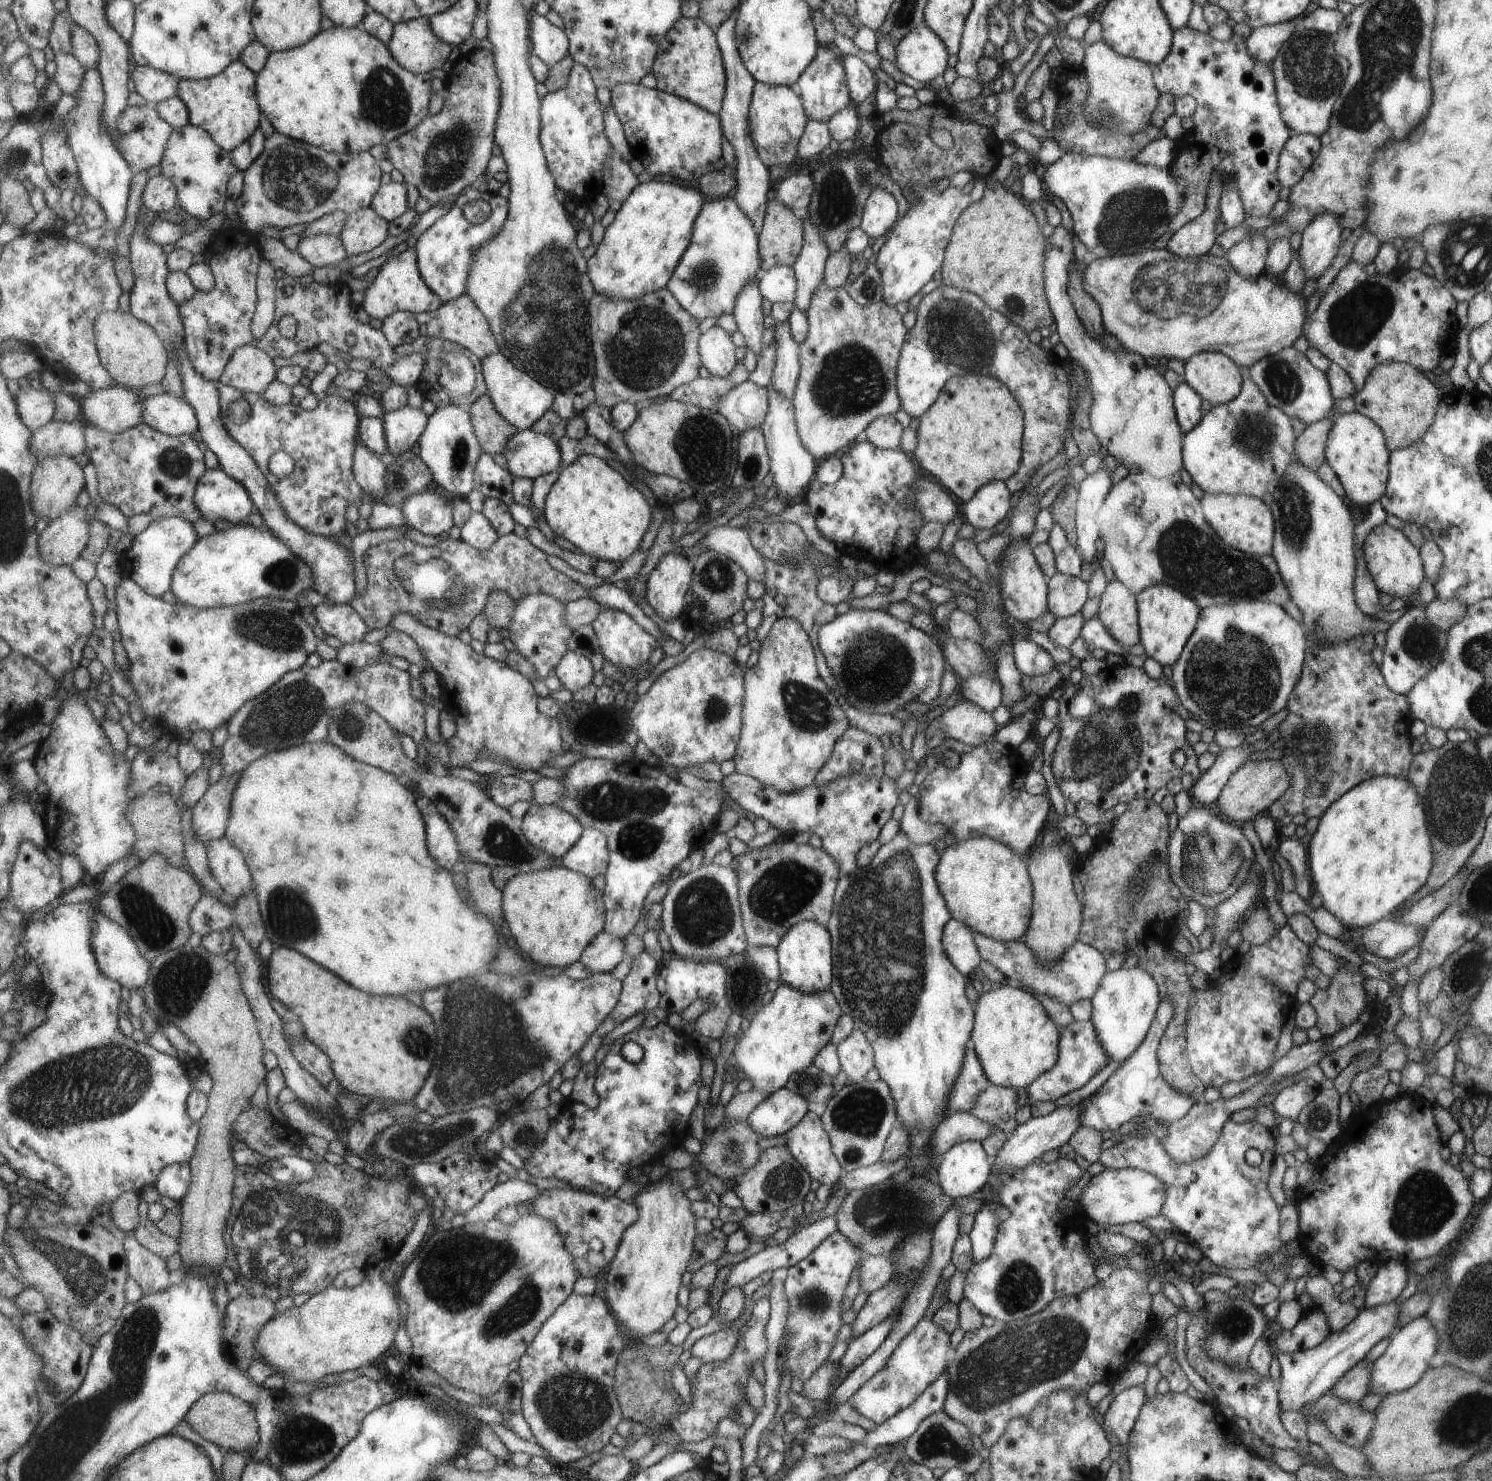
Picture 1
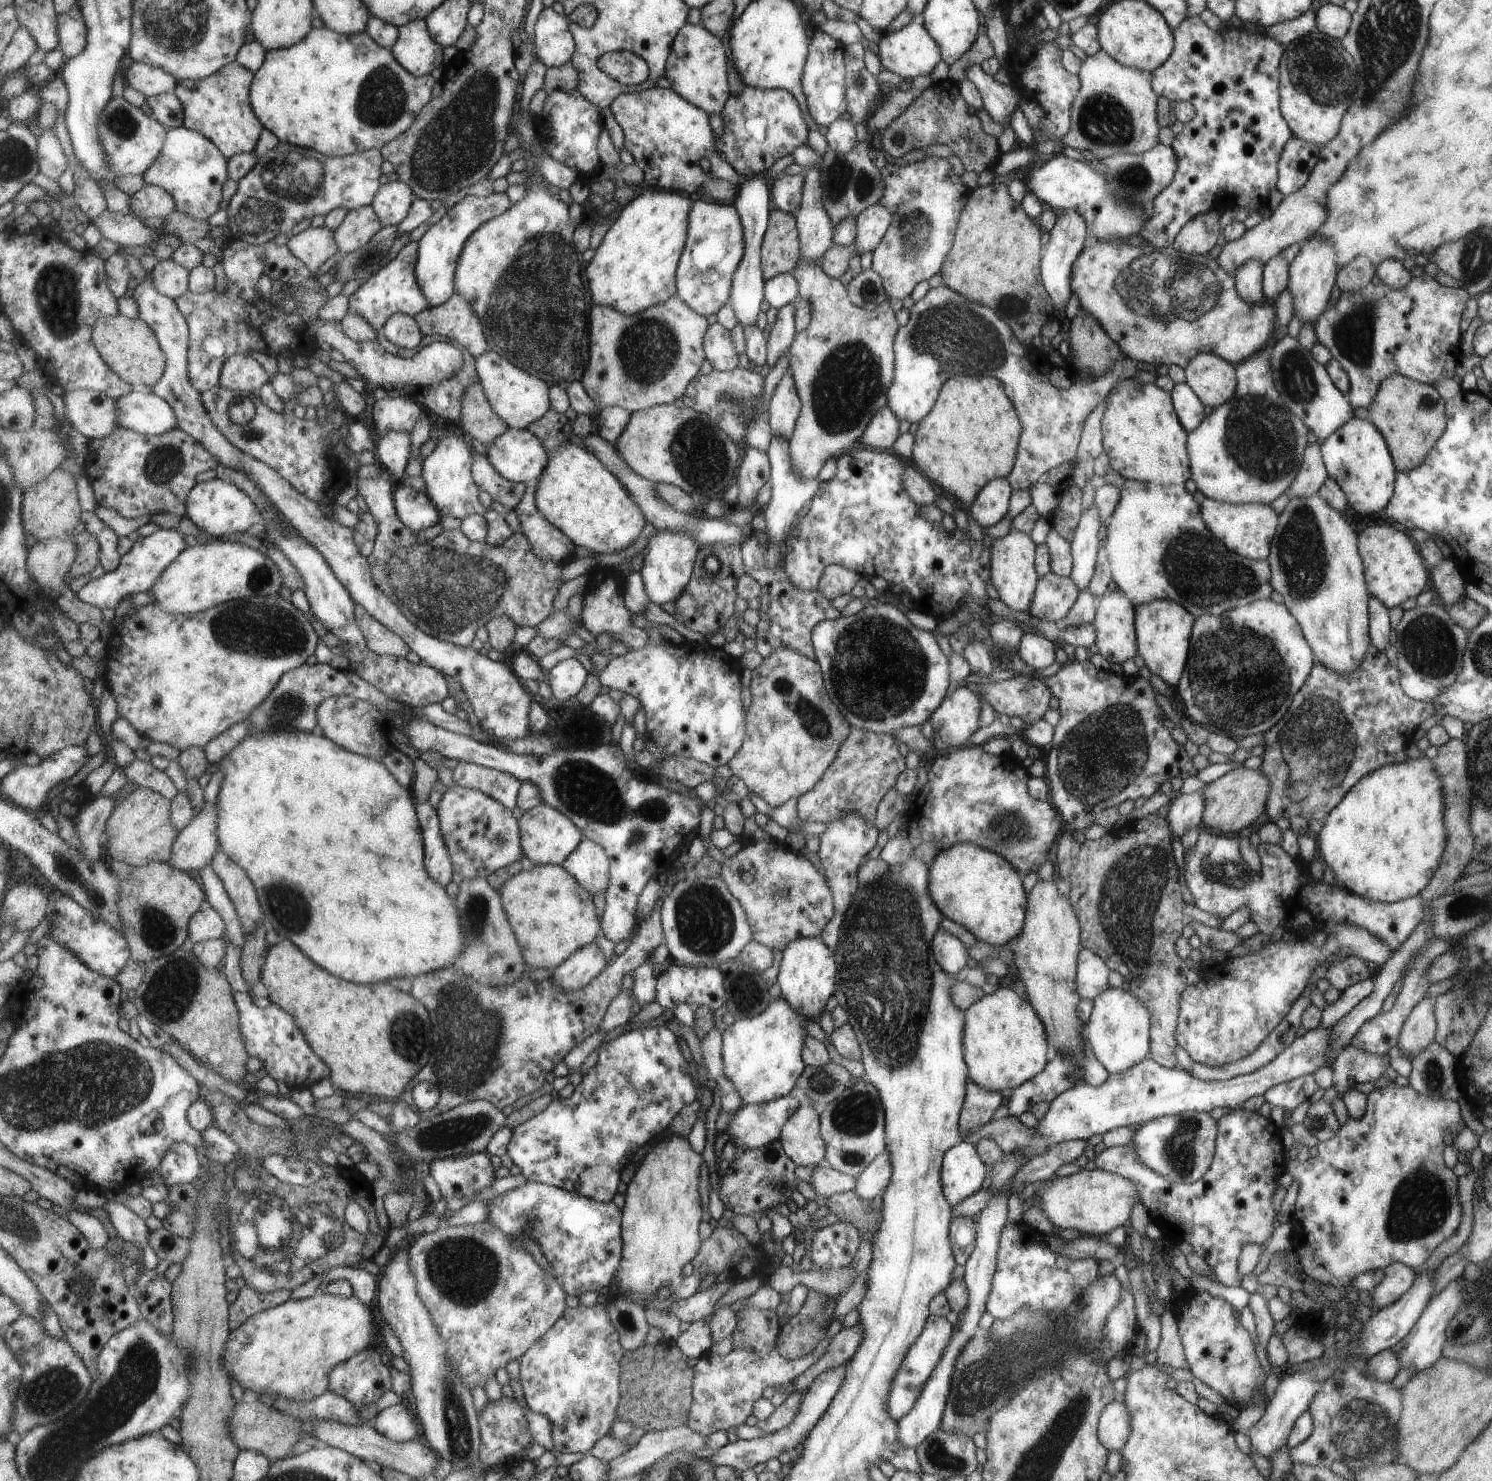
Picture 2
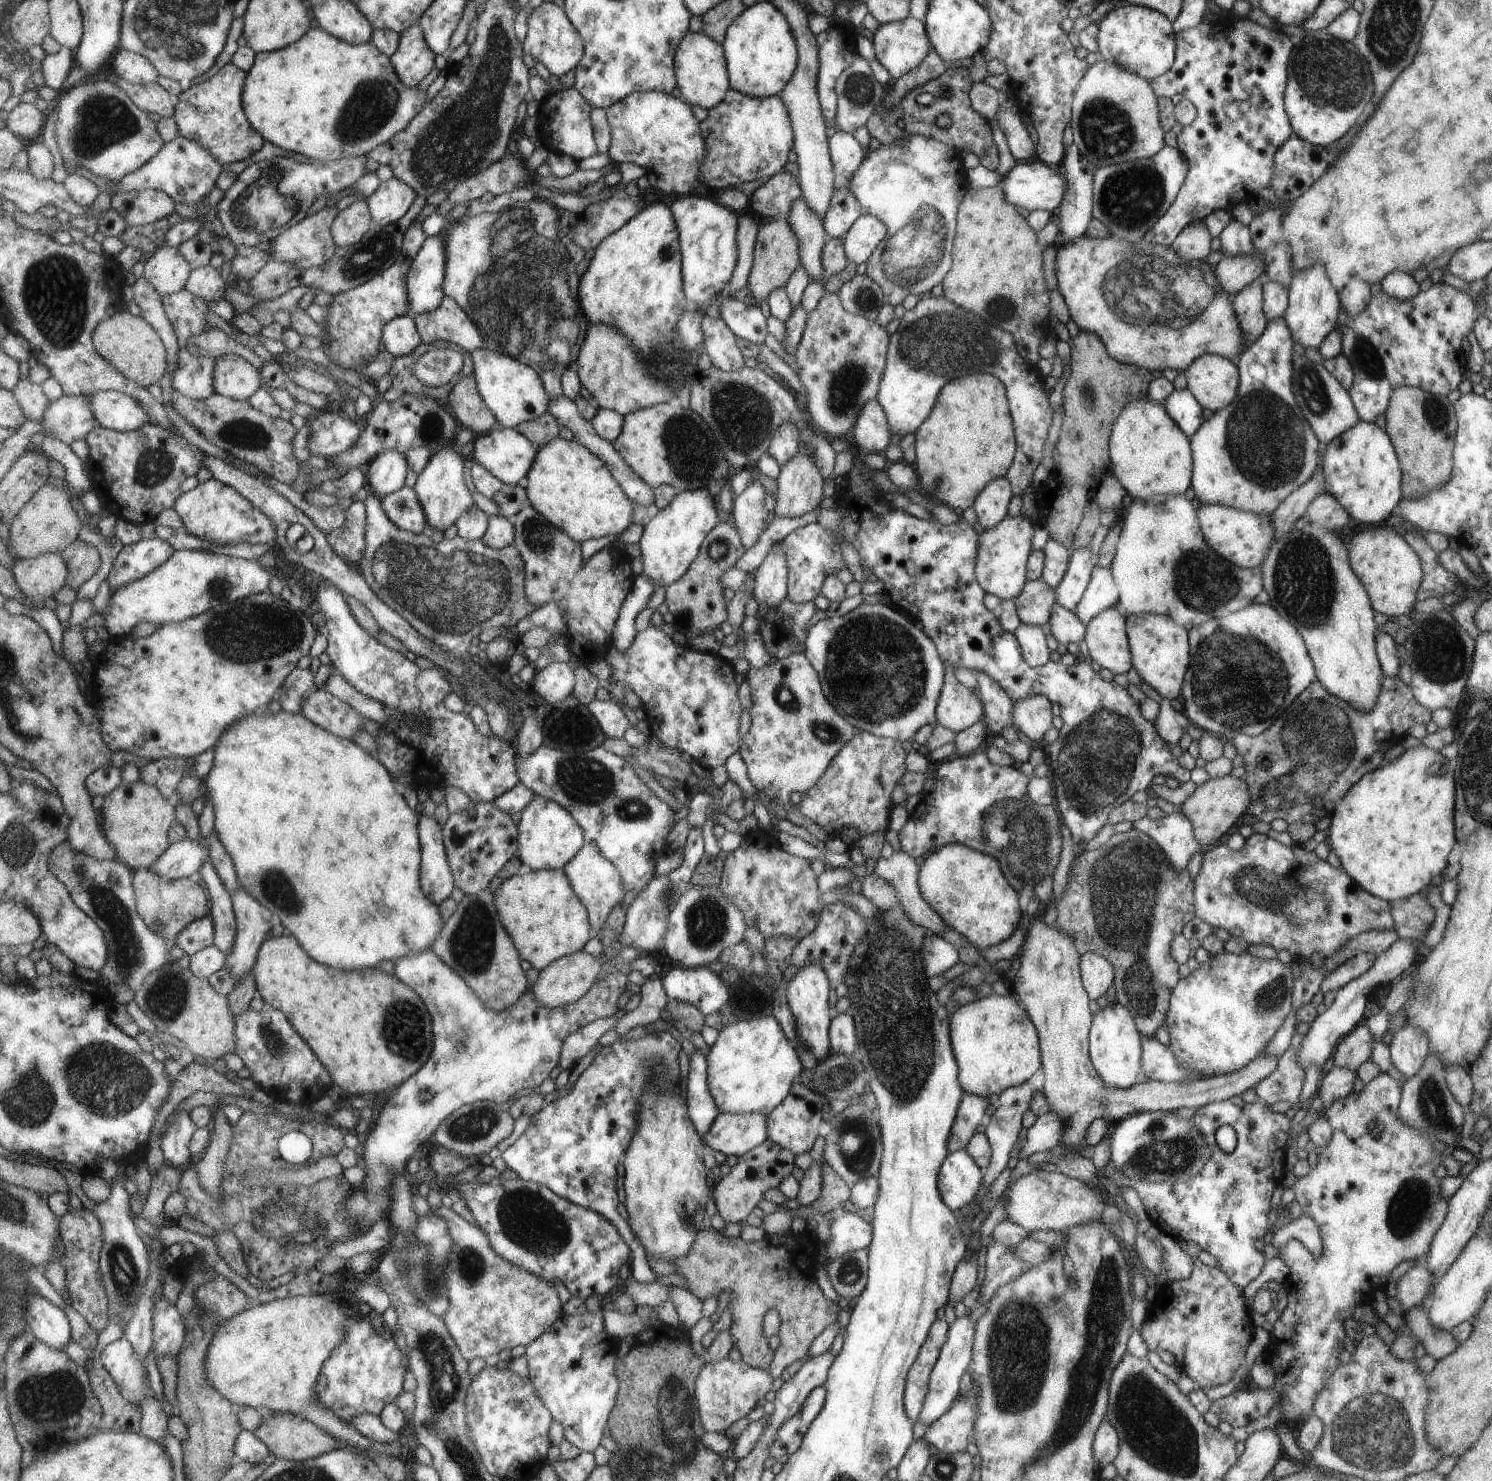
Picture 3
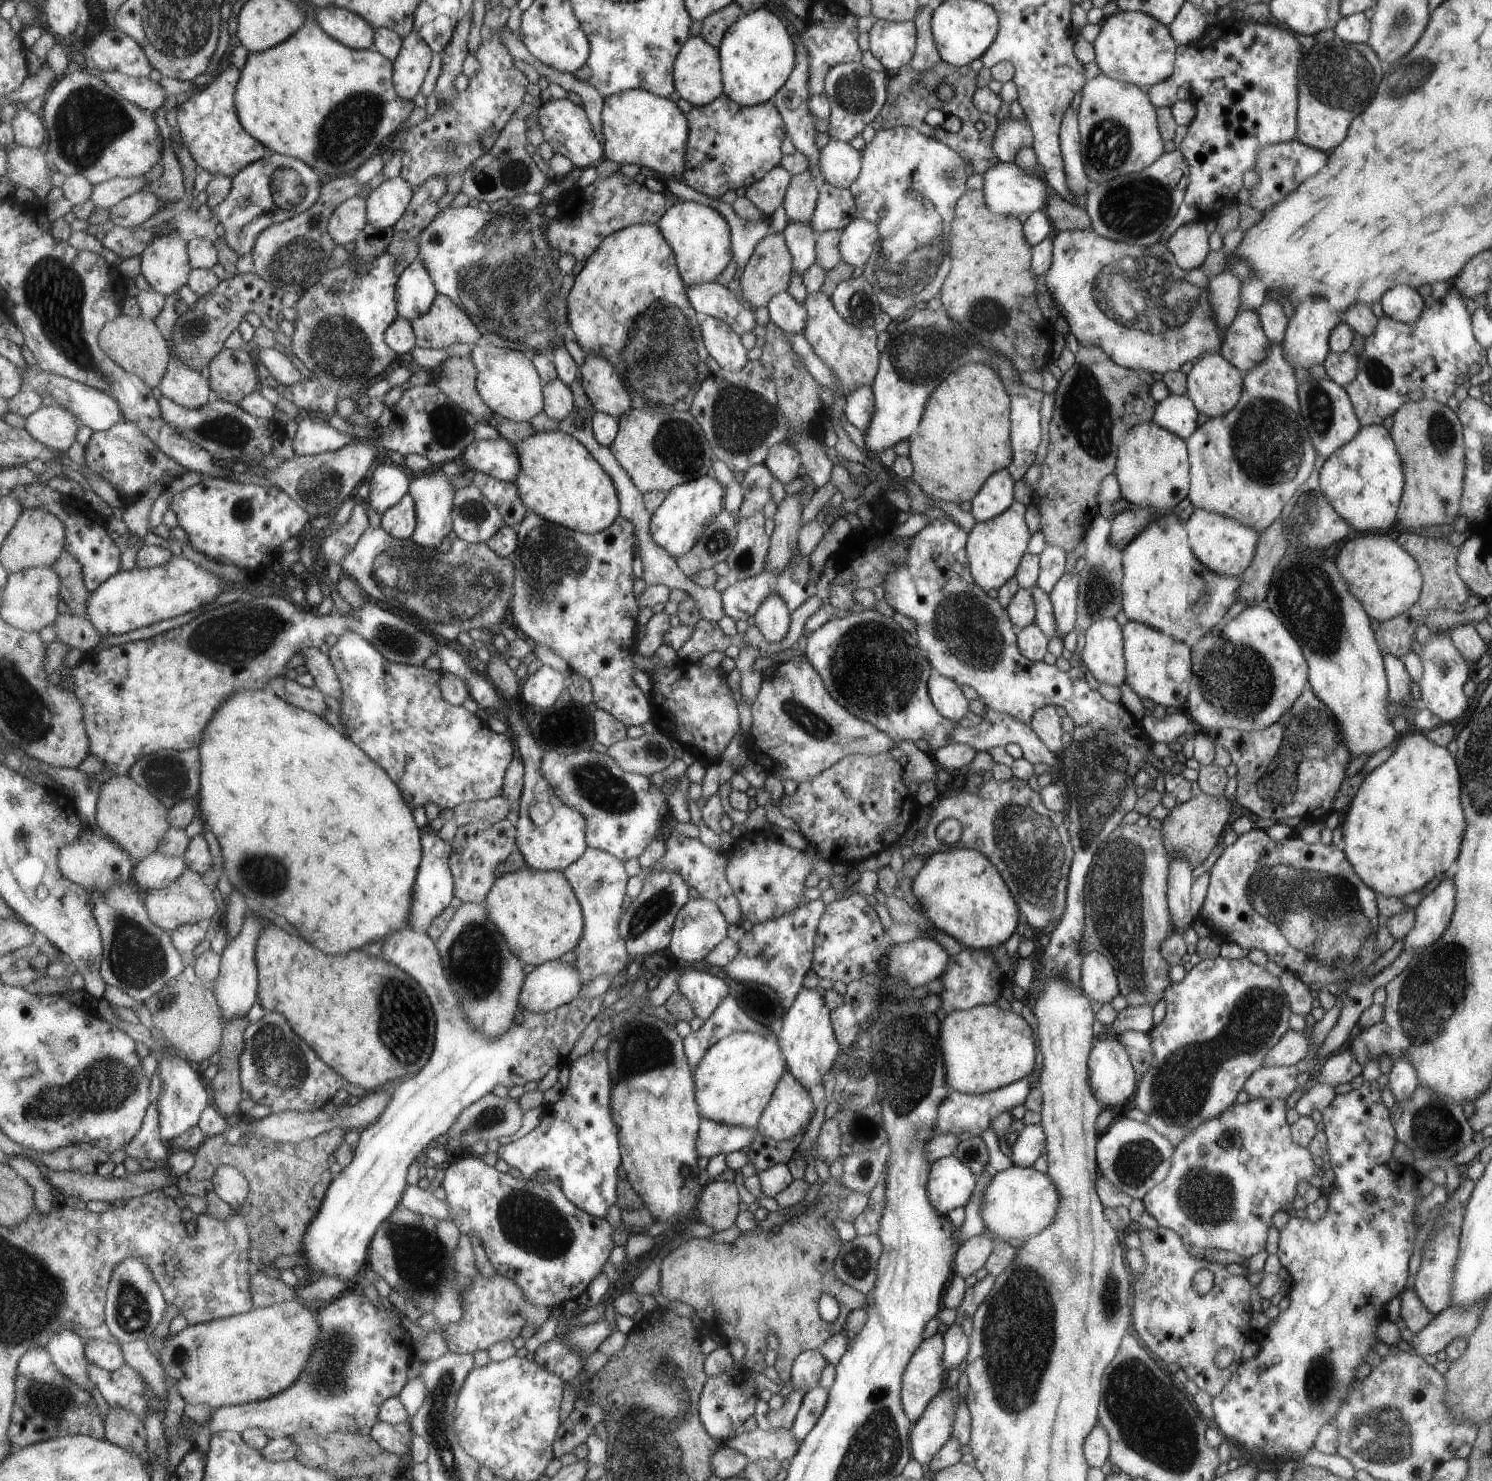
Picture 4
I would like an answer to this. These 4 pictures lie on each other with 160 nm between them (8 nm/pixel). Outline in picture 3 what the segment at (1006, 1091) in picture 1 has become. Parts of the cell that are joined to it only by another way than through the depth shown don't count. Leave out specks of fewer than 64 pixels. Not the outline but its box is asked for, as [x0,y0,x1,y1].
[947,1092,993,1153]

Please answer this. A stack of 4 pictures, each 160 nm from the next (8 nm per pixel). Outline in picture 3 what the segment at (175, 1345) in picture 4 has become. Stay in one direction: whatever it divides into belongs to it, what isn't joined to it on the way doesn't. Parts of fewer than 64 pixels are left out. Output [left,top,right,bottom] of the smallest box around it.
[205,1295,403,1458]

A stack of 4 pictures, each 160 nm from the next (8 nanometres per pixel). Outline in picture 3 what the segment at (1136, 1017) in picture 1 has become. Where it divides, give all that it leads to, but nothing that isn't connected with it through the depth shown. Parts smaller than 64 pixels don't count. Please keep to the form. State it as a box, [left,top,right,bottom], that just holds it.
[1089,1003,1142,1089]

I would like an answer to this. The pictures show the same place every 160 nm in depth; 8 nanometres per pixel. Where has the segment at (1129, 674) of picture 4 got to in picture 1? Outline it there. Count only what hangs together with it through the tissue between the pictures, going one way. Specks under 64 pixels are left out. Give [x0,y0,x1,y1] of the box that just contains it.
[1135,584,1201,667]

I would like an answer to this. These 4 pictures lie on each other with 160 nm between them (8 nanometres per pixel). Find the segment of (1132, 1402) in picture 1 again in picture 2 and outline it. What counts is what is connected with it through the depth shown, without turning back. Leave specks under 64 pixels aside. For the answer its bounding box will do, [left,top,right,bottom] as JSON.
[1098,1399,1129,1451]

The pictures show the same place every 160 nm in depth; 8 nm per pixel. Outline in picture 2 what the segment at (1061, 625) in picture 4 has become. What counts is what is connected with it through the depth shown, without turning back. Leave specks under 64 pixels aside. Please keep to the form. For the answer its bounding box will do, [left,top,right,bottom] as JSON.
[1068,502,1101,592]

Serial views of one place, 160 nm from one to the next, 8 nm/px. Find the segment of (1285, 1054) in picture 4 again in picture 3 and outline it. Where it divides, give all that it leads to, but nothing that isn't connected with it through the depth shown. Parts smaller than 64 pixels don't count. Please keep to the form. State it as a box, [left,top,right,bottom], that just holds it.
[1012,911,1278,1156]

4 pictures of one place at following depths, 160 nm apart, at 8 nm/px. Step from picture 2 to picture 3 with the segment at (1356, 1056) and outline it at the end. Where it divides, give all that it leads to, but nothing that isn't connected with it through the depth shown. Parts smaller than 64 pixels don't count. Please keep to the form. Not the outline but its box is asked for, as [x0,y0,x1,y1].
[1316,1066,1357,1108]

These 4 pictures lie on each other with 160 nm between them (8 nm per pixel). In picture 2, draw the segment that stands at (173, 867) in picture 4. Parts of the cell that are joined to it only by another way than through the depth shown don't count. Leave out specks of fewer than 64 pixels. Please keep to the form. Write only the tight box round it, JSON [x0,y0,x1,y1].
[170,802,220,871]

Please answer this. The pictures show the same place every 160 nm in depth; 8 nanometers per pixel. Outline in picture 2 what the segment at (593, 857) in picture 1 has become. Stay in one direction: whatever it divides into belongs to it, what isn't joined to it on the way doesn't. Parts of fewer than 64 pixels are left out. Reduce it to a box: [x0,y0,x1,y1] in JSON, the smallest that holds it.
[562,838,610,894]

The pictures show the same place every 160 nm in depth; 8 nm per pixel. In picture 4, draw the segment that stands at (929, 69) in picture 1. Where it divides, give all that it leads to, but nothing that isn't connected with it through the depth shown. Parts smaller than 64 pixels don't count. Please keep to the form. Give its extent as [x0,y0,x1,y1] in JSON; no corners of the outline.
[868,19,917,73]

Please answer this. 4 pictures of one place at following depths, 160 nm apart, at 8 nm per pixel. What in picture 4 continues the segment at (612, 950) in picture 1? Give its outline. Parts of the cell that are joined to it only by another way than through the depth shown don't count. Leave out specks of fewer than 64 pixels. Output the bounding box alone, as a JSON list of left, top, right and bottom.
[520,962,581,1013]

